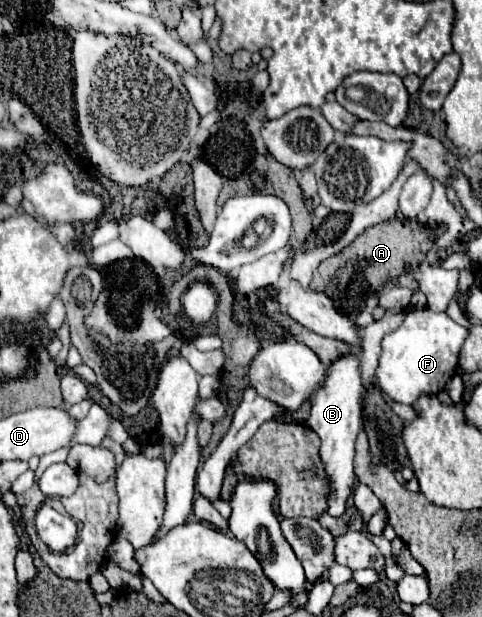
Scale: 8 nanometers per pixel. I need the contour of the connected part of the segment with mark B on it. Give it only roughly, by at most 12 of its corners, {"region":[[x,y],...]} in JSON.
{"region":[[360,352],[328,366],[308,426],[320,436],[330,516],[354,490]]}

